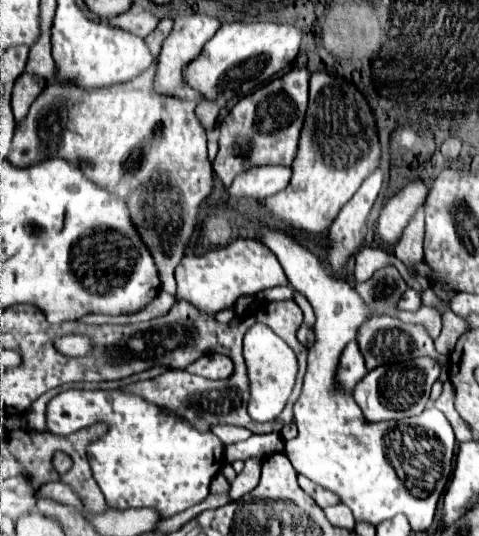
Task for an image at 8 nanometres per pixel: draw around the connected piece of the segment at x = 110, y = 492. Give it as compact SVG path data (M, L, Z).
M66 390L56 394L46 406L46 428L52 434L72 434L84 426L106 422L110 426L108 434L98 438L88 446L88 462L92 466L94 480L98 482L102 494L110 508L134 506L134 508L154 508L162 518L170 518L194 504L200 504L206 494L212 478L224 466L224 444L214 434L202 434L194 430L188 422L160 410L158 406L136 398L134 394L124 394L118 390Z

